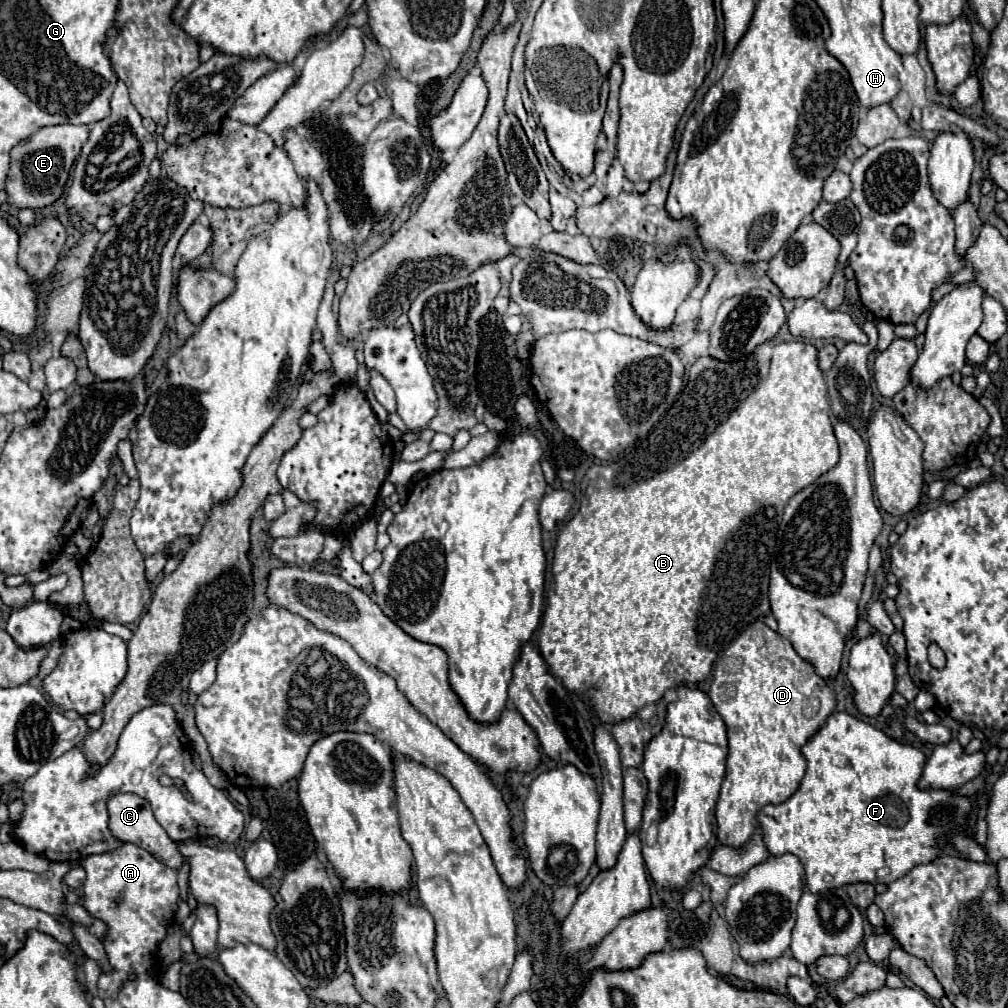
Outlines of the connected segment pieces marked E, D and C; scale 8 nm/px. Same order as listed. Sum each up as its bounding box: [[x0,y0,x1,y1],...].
[[5,124,89,208],[709,622,835,848],[107,792,183,870]]

